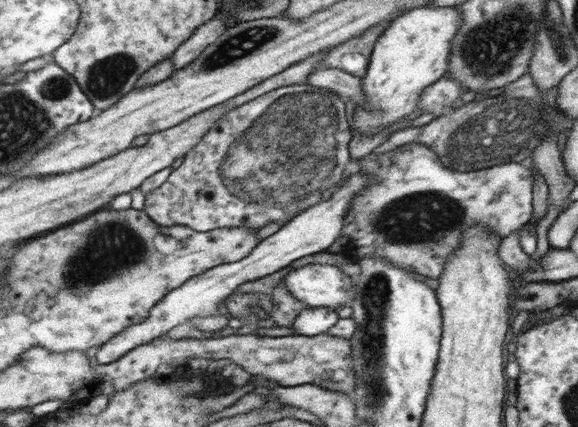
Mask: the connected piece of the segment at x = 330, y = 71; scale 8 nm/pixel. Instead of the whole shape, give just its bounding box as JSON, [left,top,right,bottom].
[307,68,365,105]

